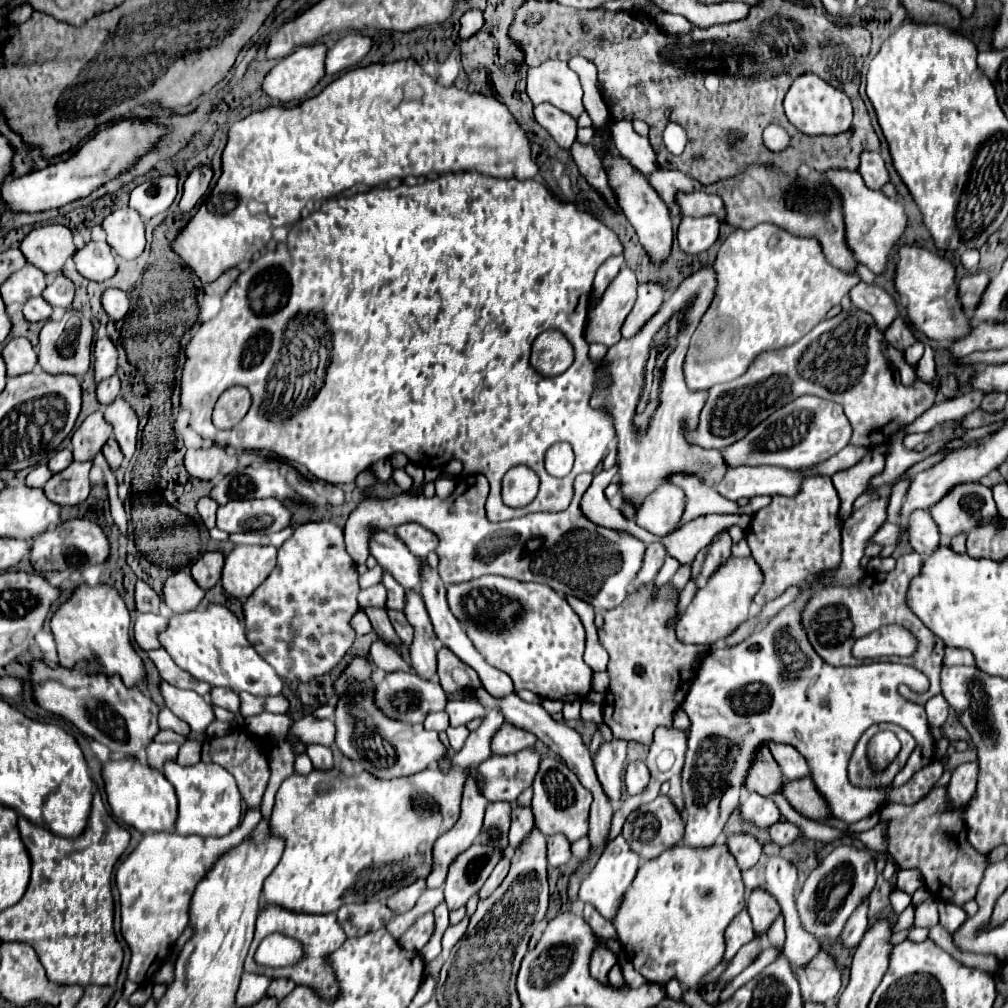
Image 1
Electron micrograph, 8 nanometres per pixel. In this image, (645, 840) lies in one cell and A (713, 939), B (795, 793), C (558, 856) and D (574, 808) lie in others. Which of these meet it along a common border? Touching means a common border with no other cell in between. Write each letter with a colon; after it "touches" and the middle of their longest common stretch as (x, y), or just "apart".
A: touches (660, 852)
B: apart
C: apart
D: apart

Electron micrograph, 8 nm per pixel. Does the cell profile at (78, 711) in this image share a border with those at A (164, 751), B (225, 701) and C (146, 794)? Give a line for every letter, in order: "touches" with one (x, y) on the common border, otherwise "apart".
A: touches (146, 748)
B: apart
C: touches (126, 756)

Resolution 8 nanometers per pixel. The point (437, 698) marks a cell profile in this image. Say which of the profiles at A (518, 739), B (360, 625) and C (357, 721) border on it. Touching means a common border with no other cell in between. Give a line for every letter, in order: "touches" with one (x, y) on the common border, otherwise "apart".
A: apart
B: apart
C: touches (387, 715)

